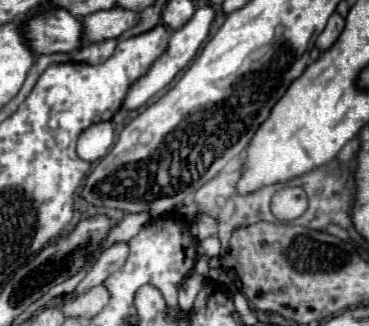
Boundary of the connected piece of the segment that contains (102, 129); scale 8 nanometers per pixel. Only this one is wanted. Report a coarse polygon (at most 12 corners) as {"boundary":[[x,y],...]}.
{"boundary":[[111,121],[90,125],[78,139],[78,157],[94,163],[114,142]]}

